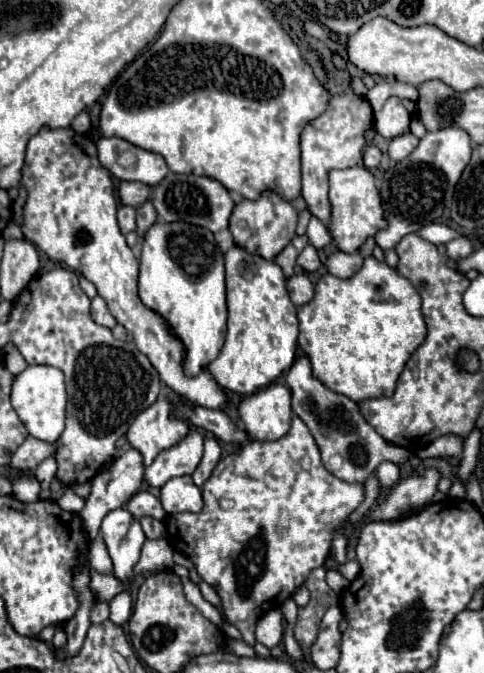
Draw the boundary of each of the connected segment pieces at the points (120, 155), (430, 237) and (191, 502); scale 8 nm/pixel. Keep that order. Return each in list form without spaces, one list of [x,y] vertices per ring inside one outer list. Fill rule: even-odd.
[[[100,138],[98,140],[98,160],[118,180],[136,180],[148,186],[156,186],[168,174],[168,164],[160,154],[142,150],[122,138]]]
[[[428,224],[426,228],[420,230],[420,236],[432,244],[446,244],[446,242],[458,238],[458,232],[446,224]]]
[[[190,476],[172,478],[162,486],[160,502],[166,514],[176,512],[200,512],[202,510],[202,492],[192,482]]]

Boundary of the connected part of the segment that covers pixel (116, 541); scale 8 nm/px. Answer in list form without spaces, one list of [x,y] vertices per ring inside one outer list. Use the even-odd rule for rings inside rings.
[[[116,508],[102,520],[102,538],[114,562],[114,574],[120,580],[128,580],[146,540],[140,522],[126,508]]]

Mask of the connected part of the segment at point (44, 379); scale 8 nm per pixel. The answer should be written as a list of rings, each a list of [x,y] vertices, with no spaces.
[[[28,366],[14,380],[12,406],[18,418],[24,422],[26,430],[34,438],[44,442],[56,442],[64,430],[64,414],[66,414],[66,386],[62,370],[50,366]]]

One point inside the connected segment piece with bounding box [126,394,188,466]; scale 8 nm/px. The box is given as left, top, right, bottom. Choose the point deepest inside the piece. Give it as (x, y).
(157, 428)

